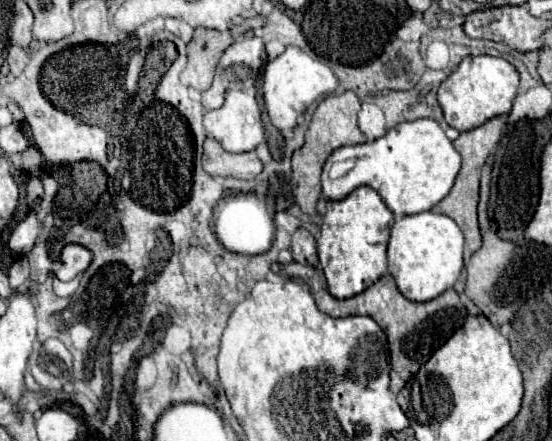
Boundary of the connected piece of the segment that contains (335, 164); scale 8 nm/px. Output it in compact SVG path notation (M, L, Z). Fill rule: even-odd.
M421 118L397 124L373 142L337 148L323 166L321 184L327 200L341 200L359 186L371 186L395 216L405 216L427 212L439 204L453 188L459 168L461 156L441 126L431 118Z

